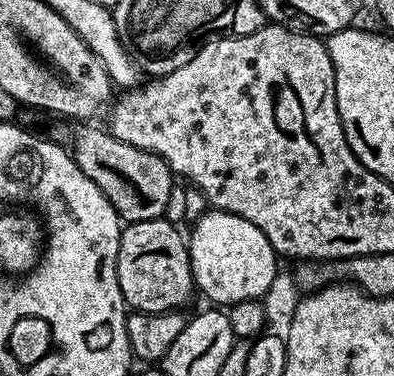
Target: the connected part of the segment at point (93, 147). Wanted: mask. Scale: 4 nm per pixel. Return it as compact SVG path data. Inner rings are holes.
M94 124L79 126L74 130L73 158L107 196L121 219L129 223L165 217L174 185L174 175L166 160L149 150L118 141L107 129L100 130Z

